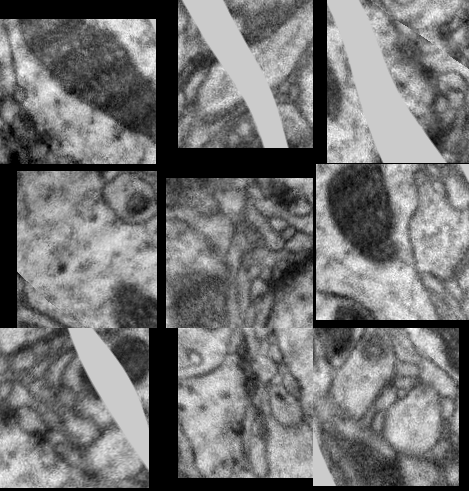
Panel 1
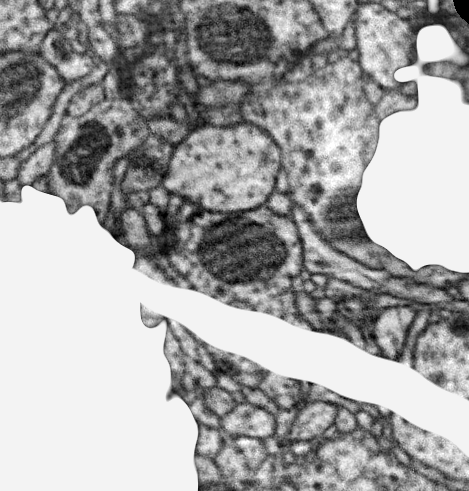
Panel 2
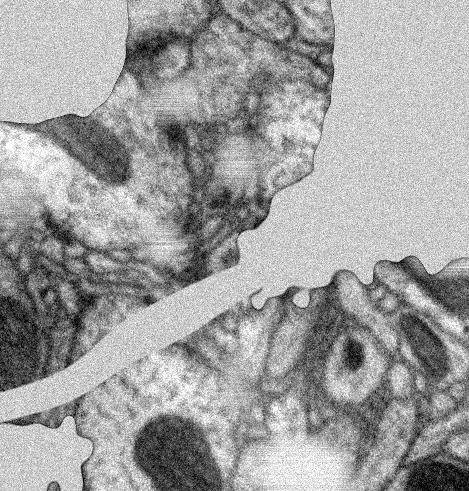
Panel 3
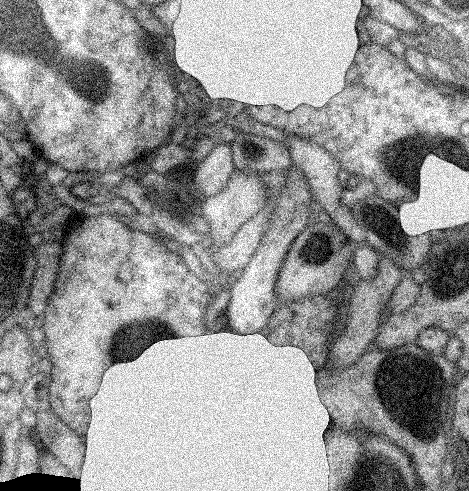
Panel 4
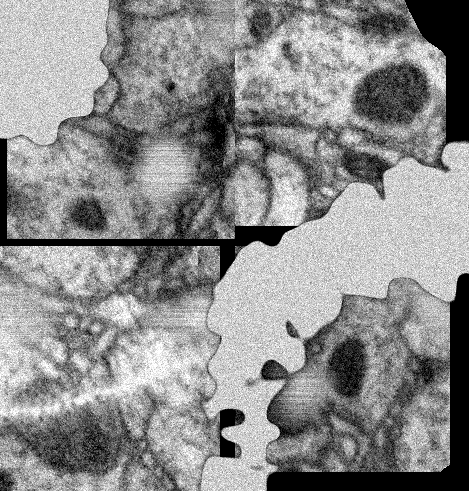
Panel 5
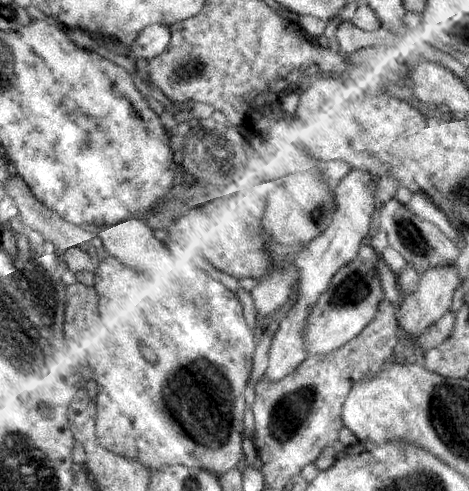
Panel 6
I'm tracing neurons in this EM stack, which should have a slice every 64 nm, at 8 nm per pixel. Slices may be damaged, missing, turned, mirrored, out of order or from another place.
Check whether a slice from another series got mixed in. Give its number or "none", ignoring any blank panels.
2

